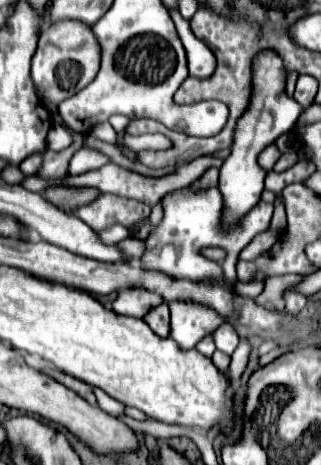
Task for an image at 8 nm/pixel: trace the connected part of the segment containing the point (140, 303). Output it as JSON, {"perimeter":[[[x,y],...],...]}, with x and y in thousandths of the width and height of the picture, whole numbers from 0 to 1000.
{"perimeter":[[[411,619],[411,624],[374,624],[368,641],[349,649],[349,667],[405,680],[405,684],[449,684],[467,662],[505,654],[505,641],[492,632],[474,632],[461,624]]]}

